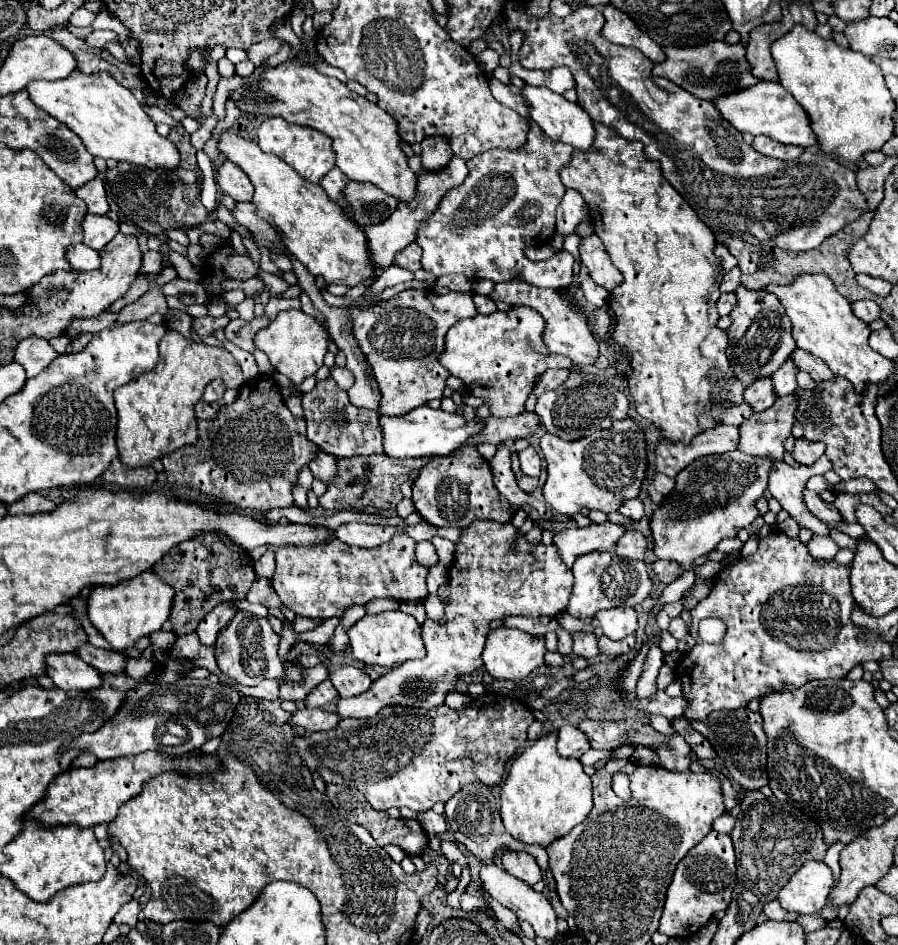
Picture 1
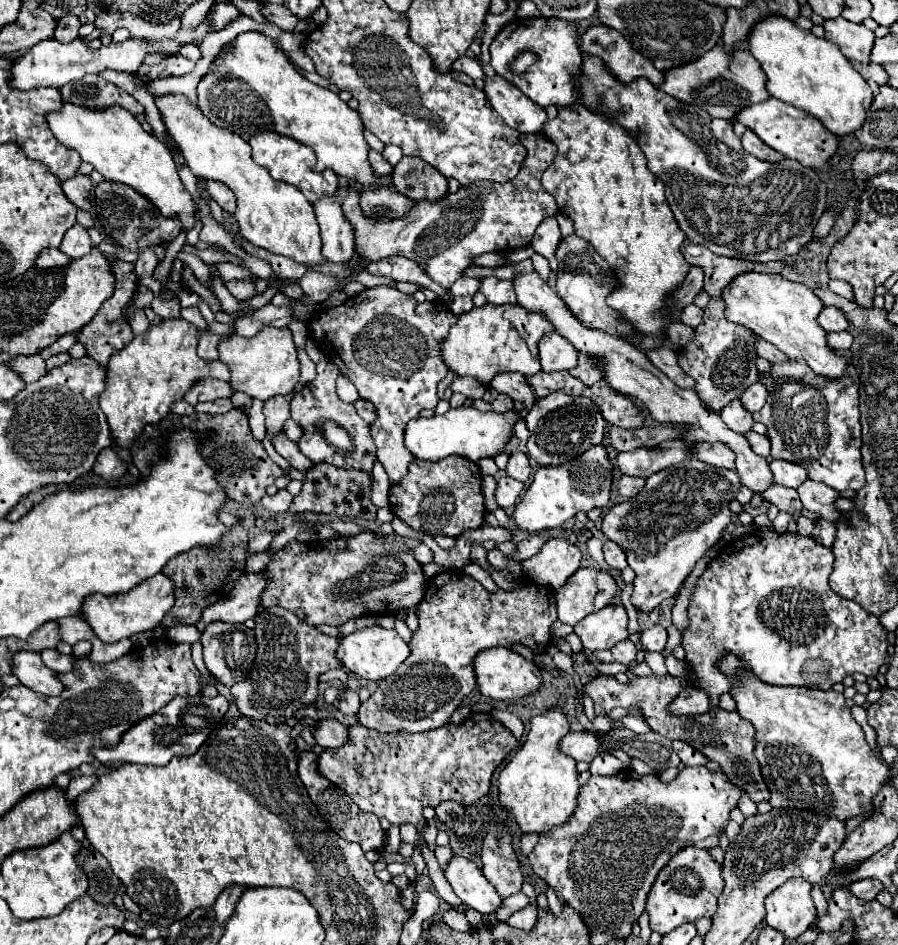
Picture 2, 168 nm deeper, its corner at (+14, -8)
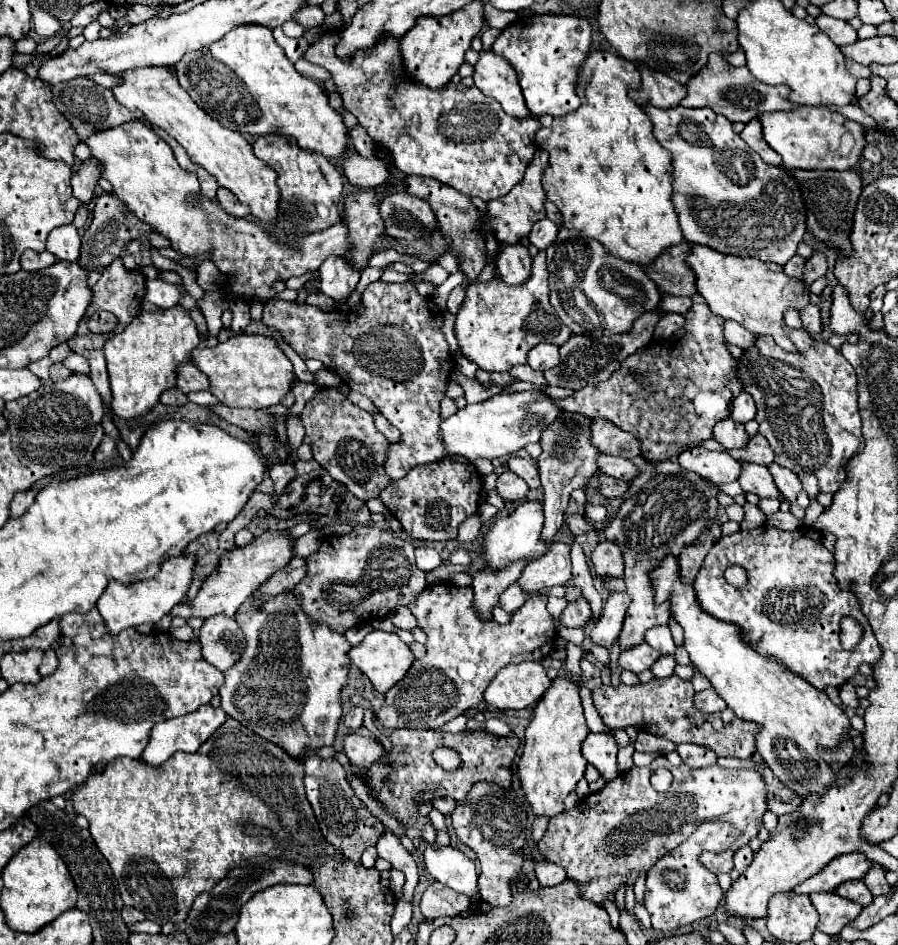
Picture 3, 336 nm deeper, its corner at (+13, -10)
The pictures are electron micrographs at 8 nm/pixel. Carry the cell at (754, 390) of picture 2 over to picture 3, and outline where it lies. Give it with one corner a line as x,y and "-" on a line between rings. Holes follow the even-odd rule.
742,391
738,397
734,397
732,403
732,411
730,417
738,423
748,423
750,419
754,419
756,415
756,407
754,407
754,399
750,399
750,395
746,395
746,391

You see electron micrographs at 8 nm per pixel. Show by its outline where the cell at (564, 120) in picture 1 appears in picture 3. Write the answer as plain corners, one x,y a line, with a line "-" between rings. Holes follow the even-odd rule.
480,51
480,59
474,65
474,85
484,95
496,99
508,115
518,119
534,119
534,115
526,111
516,71
508,65
506,59
494,55
492,51

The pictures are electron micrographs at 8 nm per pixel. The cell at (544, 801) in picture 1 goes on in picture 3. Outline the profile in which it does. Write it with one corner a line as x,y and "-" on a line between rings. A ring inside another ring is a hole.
556,677
546,695
538,701
534,717
526,727
524,751
518,763
518,779
522,793
536,817
554,817
564,811
564,797
568,797
576,783
584,777
586,759
582,759
580,745
588,735
584,711
578,695
578,685
566,677

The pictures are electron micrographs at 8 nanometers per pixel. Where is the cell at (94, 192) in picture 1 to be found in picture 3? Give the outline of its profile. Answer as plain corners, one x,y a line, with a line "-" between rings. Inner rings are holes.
94,159
82,163
80,169
76,173
72,173
74,197
80,199
80,203
88,203
92,199
92,195
94,195
94,189
96,189
98,179
100,179
98,163

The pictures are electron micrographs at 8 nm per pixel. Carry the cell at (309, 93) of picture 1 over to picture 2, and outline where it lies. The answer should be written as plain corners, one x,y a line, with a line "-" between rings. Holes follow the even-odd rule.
247,31
233,39
231,51
219,51
215,61
211,63
207,75
201,77
197,85
197,105
213,123
223,129
235,131
237,135
253,135
259,131
275,131
287,135
315,151
317,157
317,171
333,169
337,175
357,181
359,185
373,185
375,171
367,161
369,145
363,137
363,123
357,111
349,109
347,103
339,99
337,93
331,89
323,89
303,77
297,67
289,61
289,57
275,45
275,41
263,33

